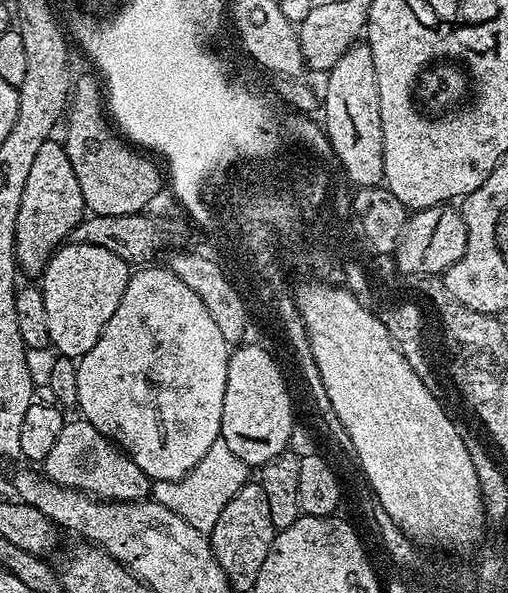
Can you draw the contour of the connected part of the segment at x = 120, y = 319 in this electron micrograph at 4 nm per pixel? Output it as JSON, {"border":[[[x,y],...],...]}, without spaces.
{"border":[[[144,266],[142,269],[136,270],[139,271],[136,275],[134,272],[128,278],[127,288],[121,297],[121,305],[117,305],[113,317],[109,317],[109,325],[105,325],[101,337],[97,337],[97,345],[93,345],[93,349],[89,349],[87,356],[78,360],[77,397],[79,402],[77,407],[78,410],[83,410],[80,411],[82,418],[92,423],[116,447],[123,448],[135,462],[137,469],[141,469],[147,474],[148,479],[152,481],[177,481],[188,475],[193,469],[193,465],[197,465],[197,461],[201,461],[201,457],[205,457],[205,453],[209,453],[213,441],[221,438],[219,433],[221,409],[225,401],[225,381],[227,380],[231,351],[225,337],[221,337],[221,329],[217,329],[217,324],[213,321],[209,309],[205,309],[201,297],[197,297],[197,293],[193,293],[193,289],[189,289],[189,285],[185,285],[185,281],[181,281],[181,277],[174,275],[166,266],[155,266]]]}

